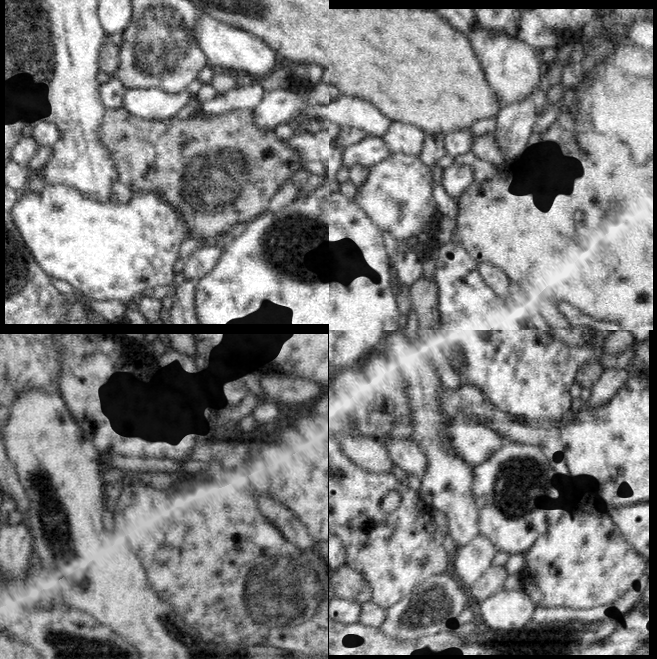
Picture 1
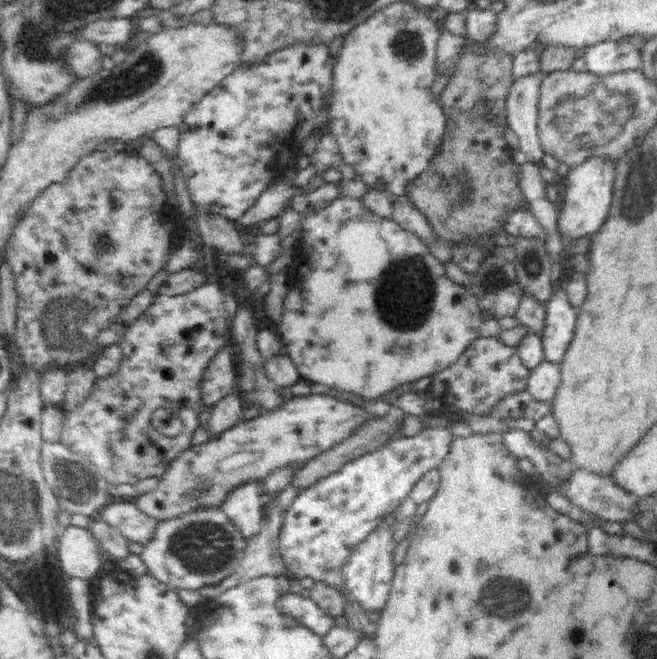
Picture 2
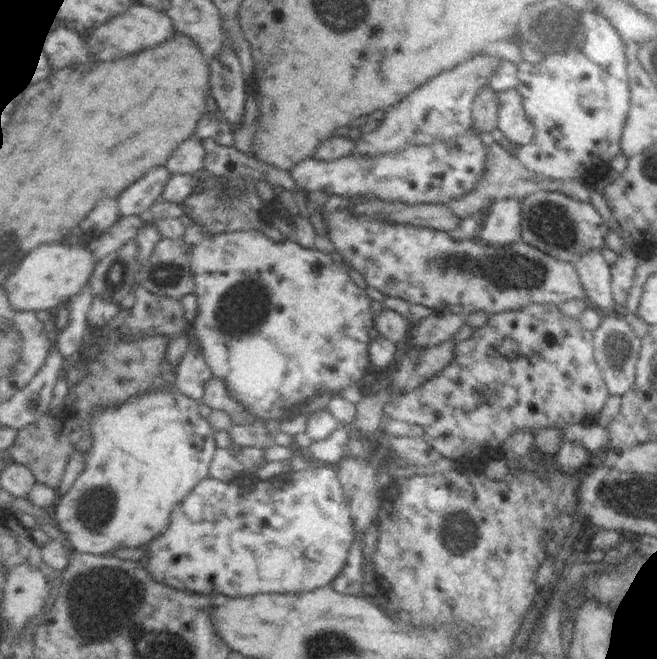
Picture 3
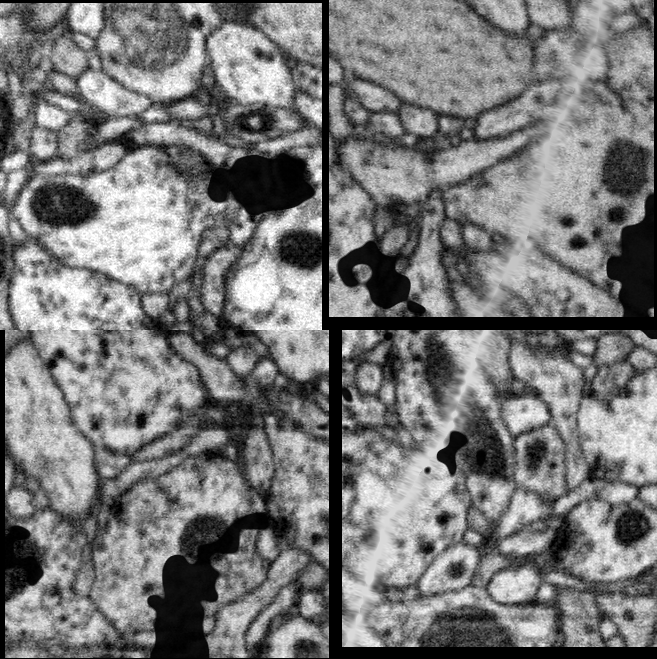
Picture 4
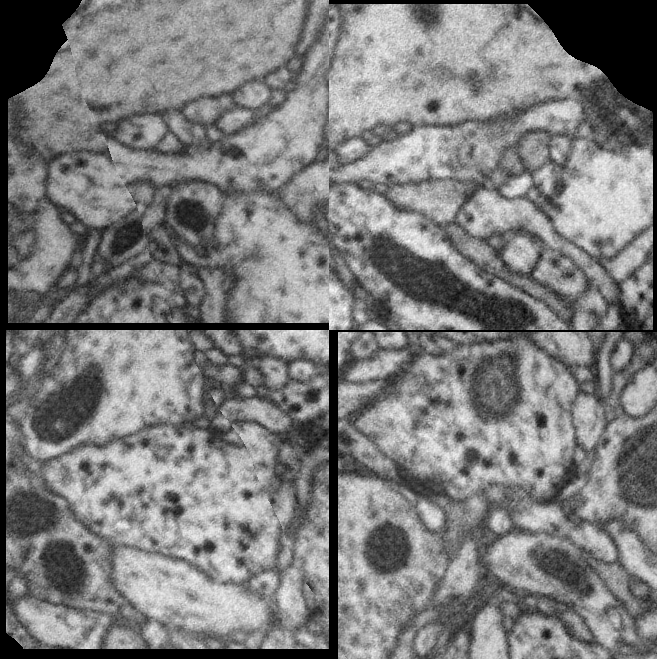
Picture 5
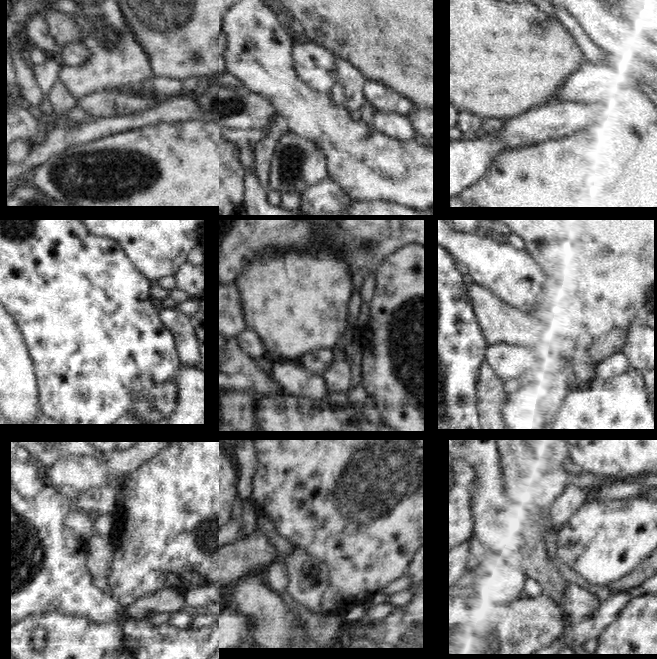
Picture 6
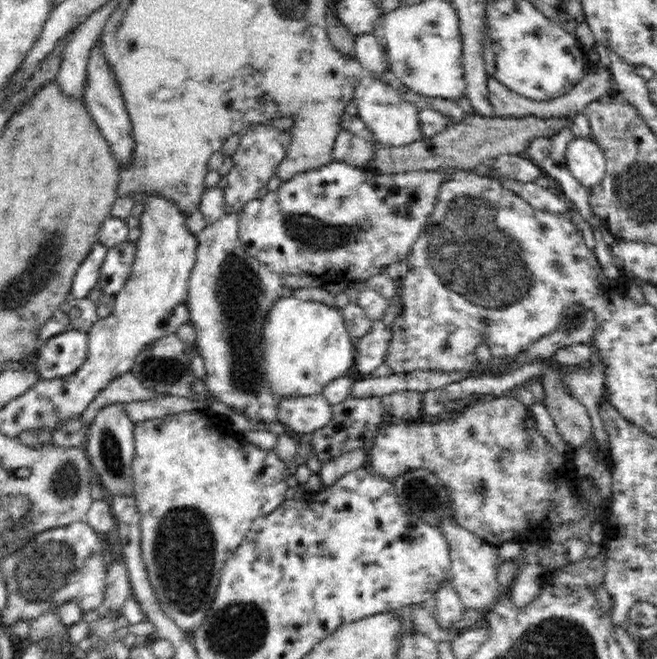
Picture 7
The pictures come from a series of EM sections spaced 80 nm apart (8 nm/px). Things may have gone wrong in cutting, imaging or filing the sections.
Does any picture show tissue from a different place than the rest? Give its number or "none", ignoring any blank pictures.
none

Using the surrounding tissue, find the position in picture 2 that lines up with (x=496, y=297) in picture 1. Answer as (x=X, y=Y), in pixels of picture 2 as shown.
(x=403, y=496)

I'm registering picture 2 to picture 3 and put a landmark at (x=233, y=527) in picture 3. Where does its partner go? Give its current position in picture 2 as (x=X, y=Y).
(x=290, y=113)

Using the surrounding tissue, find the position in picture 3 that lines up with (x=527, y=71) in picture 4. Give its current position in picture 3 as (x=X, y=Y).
(x=191, y=34)

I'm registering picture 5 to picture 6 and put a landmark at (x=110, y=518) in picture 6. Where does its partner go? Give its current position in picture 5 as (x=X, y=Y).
(x=310, y=619)

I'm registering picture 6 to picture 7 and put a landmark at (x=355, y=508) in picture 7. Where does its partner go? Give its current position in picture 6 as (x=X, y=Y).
(x=132, y=338)

